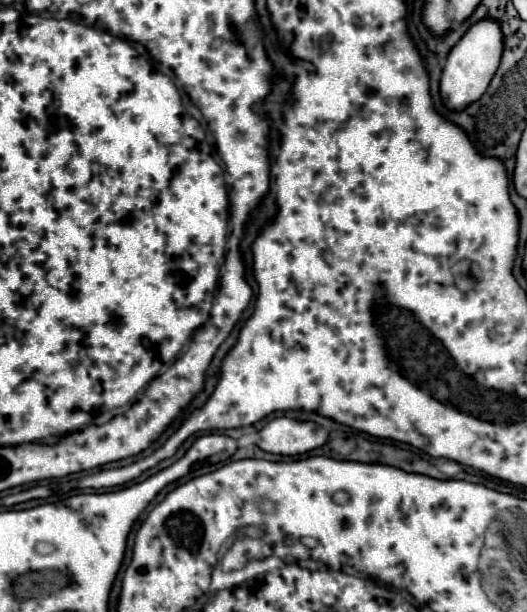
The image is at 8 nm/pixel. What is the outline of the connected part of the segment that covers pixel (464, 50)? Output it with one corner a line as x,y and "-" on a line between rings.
484,18
472,24
446,58
446,66
444,66
442,80
440,80
440,92
442,92
446,106
452,110
460,110
476,102
486,92
494,72
498,70
502,52
504,52
504,36
500,28
500,20

